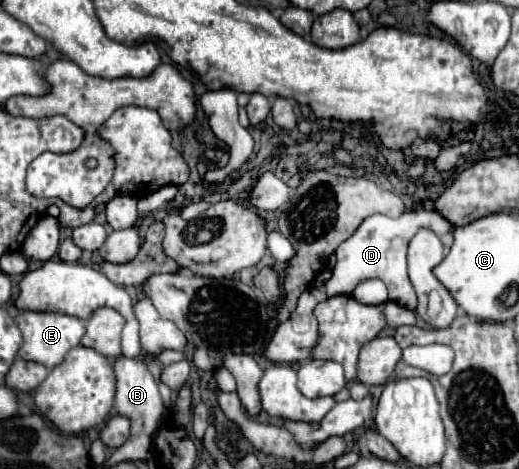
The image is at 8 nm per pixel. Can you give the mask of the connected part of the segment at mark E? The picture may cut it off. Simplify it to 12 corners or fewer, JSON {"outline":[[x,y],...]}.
{"outline":[[18,312],[18,356],[58,366],[84,324],[54,312]]}

